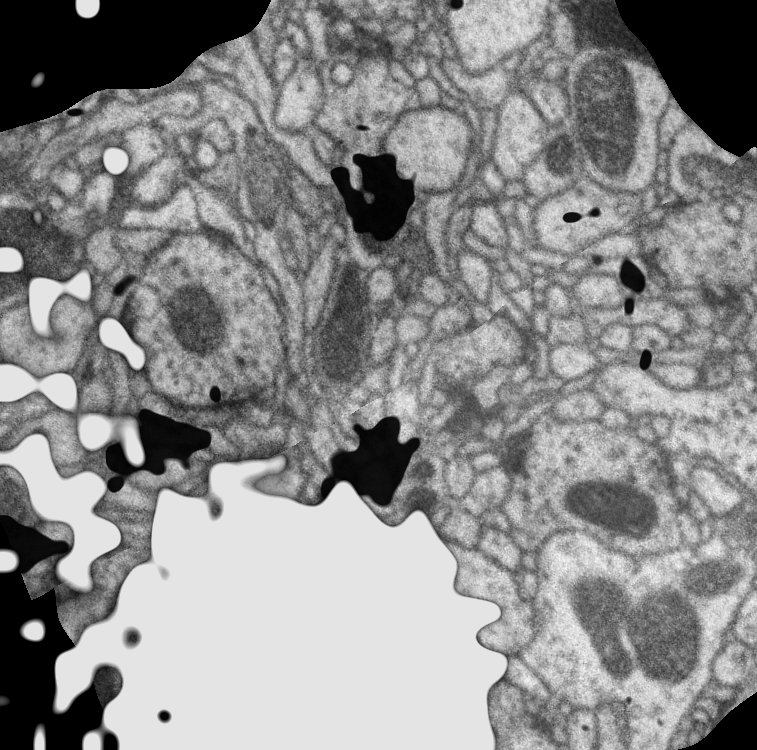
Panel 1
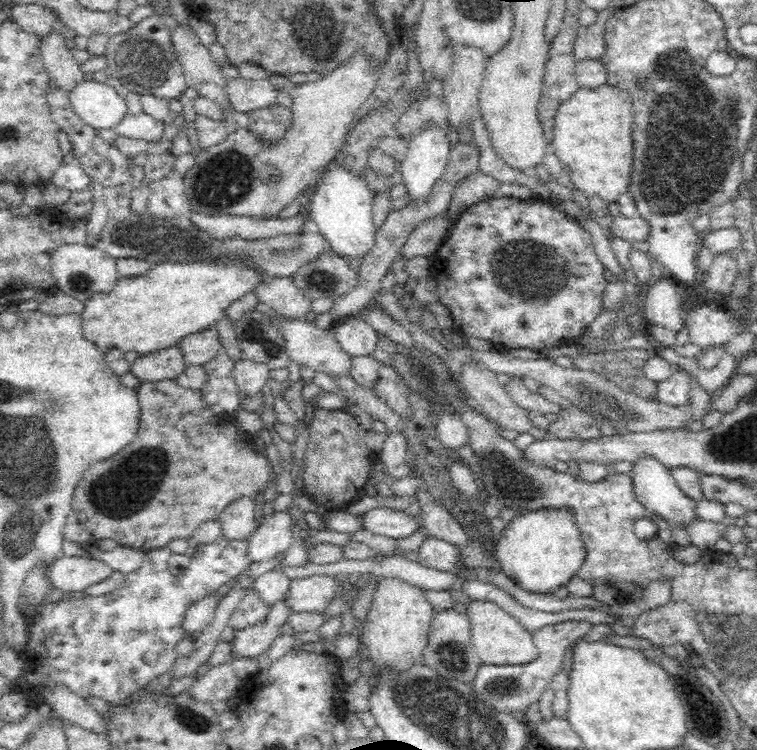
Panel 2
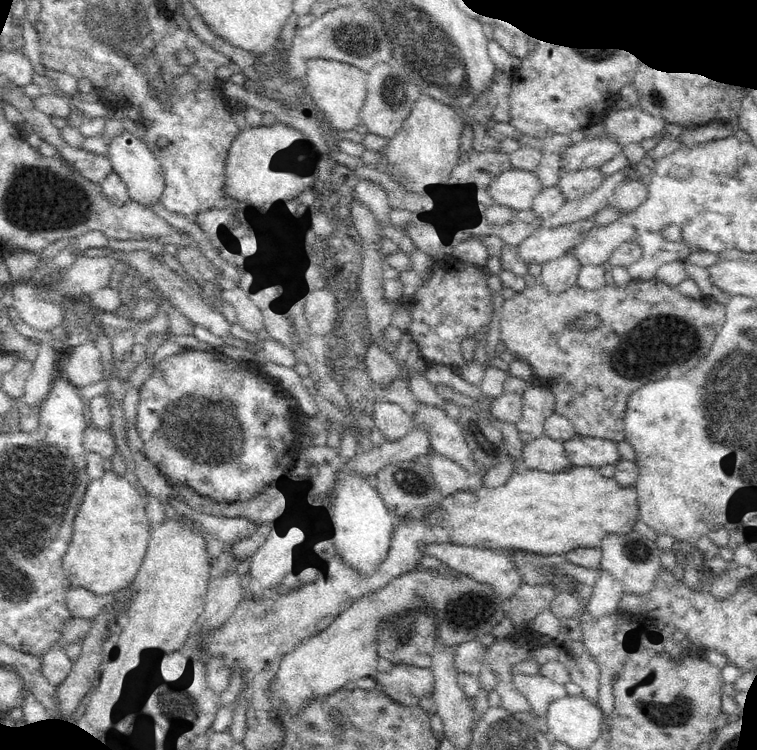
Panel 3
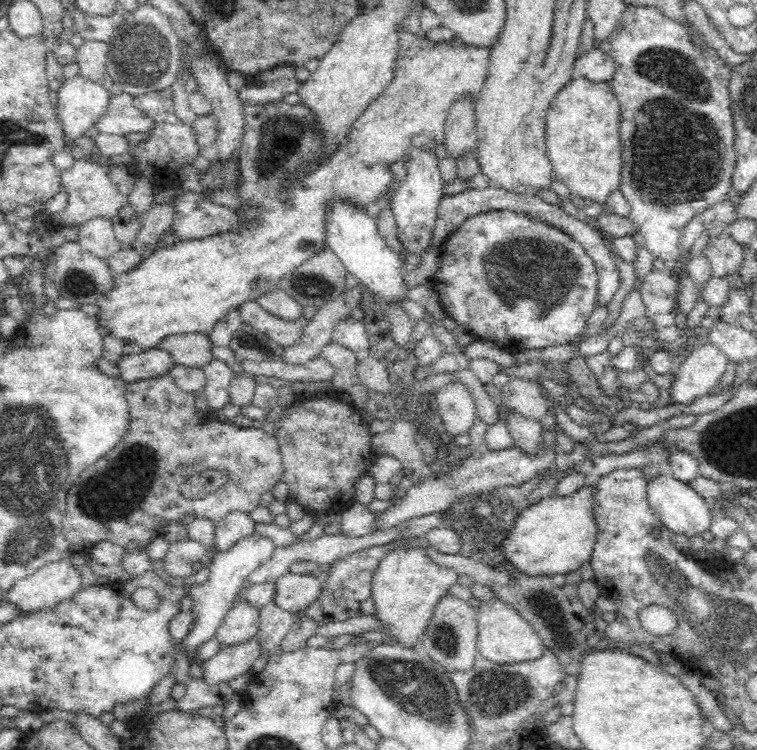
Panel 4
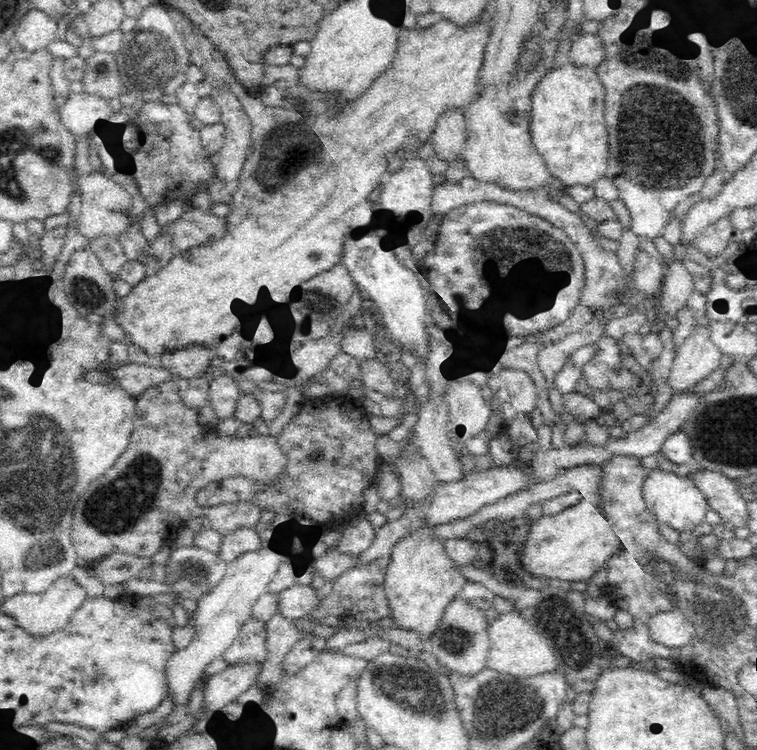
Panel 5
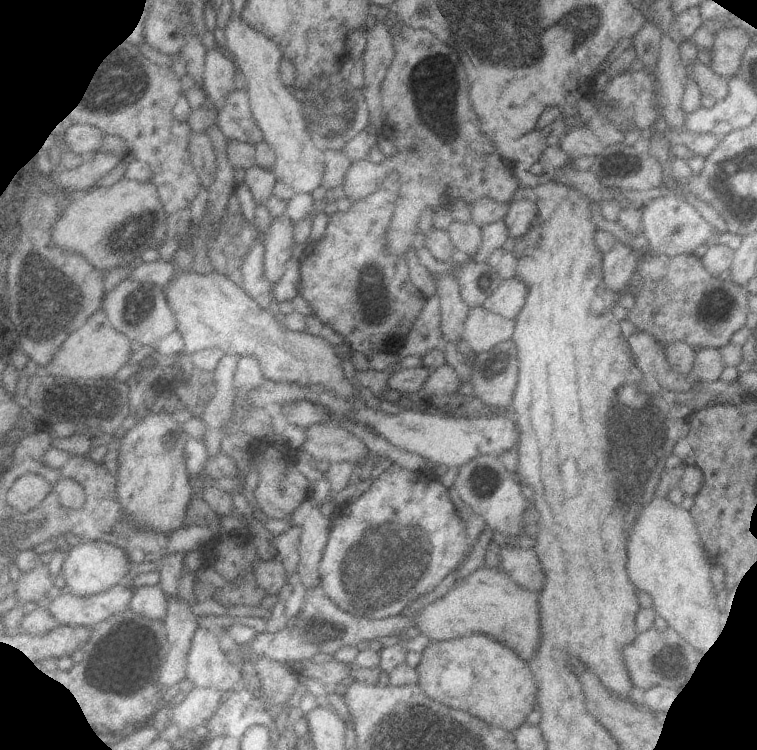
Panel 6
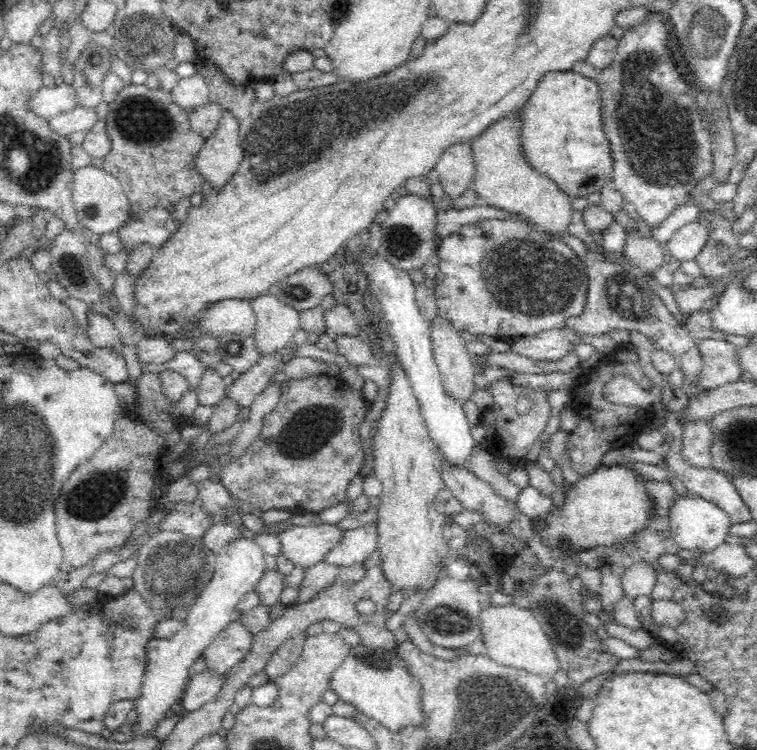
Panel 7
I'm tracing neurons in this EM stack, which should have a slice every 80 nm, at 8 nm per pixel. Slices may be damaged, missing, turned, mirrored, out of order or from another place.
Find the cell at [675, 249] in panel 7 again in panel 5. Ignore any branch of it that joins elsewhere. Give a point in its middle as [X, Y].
[747, 187]

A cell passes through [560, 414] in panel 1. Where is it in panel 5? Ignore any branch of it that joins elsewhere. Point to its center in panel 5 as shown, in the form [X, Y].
[245, 540]

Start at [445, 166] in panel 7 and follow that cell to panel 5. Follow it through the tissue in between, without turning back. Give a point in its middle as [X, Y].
[448, 139]

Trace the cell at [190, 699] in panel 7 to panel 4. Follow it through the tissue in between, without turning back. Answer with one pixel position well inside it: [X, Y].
[232, 662]

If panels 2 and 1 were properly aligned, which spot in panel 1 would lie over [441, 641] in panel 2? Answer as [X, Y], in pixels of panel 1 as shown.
[551, 178]

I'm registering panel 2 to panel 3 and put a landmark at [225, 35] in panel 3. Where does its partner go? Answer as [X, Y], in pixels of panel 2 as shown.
[626, 654]

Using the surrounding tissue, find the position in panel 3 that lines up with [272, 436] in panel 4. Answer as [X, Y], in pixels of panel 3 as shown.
[498, 348]

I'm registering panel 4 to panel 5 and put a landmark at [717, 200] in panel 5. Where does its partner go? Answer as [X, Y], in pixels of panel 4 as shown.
[727, 212]

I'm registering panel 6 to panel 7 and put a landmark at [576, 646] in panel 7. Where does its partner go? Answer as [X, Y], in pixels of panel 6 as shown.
[49, 402]

